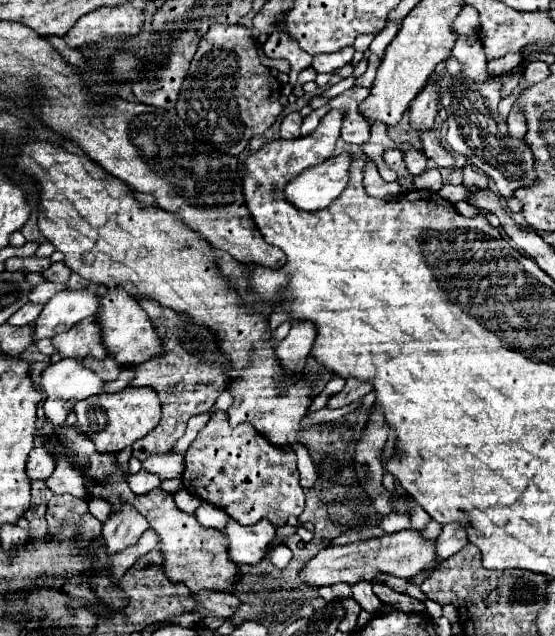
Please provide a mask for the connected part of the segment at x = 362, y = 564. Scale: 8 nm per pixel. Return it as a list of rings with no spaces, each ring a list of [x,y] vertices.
[[[398,531],[392,535],[382,535],[376,539],[368,541],[356,541],[348,545],[330,545],[324,547],[310,563],[300,571],[300,577],[308,585],[334,585],[338,581],[344,581],[348,585],[360,583],[360,581],[374,581],[380,573],[388,573],[394,577],[404,577],[410,579],[422,571],[432,571],[436,569],[436,549],[434,541],[426,541],[418,531]]]

